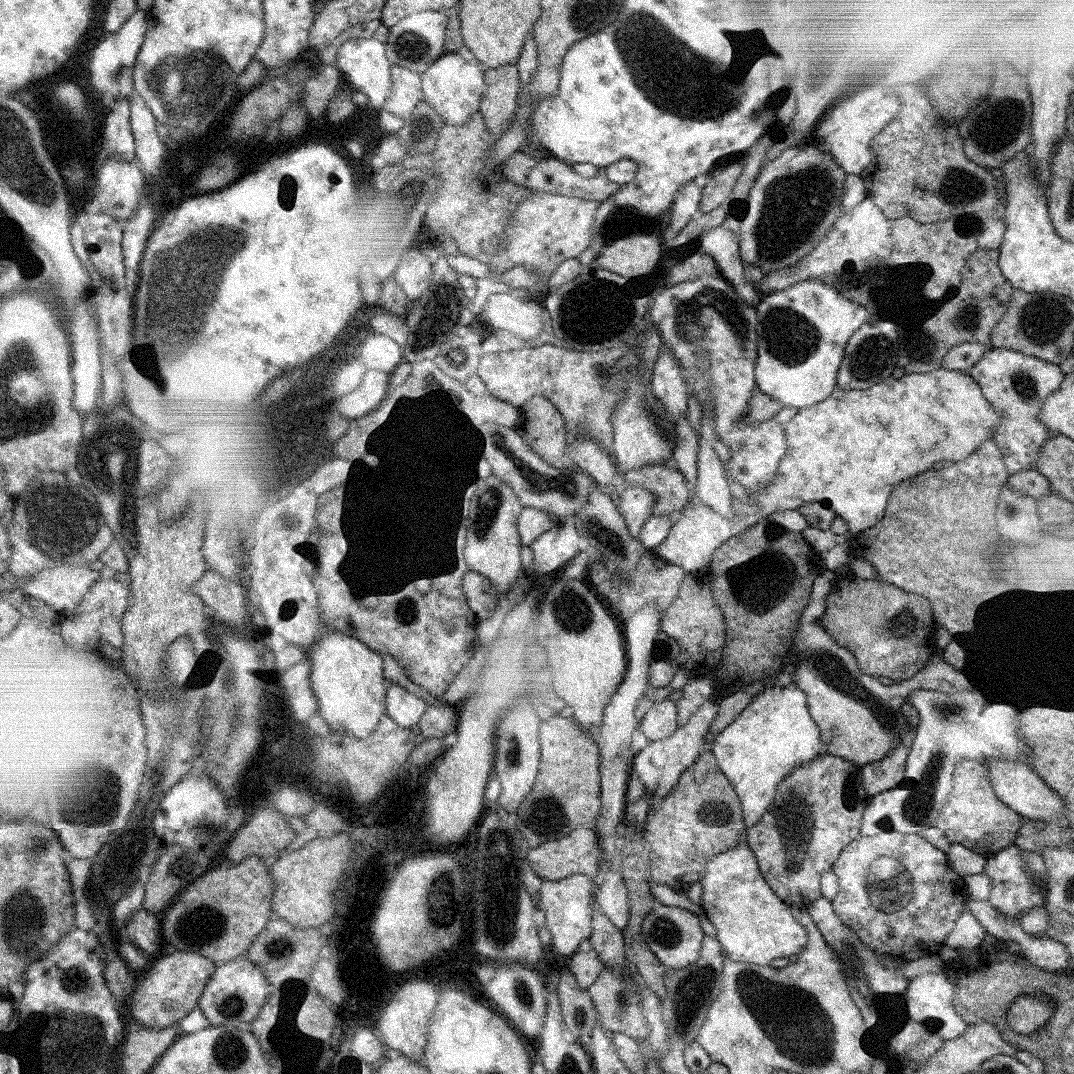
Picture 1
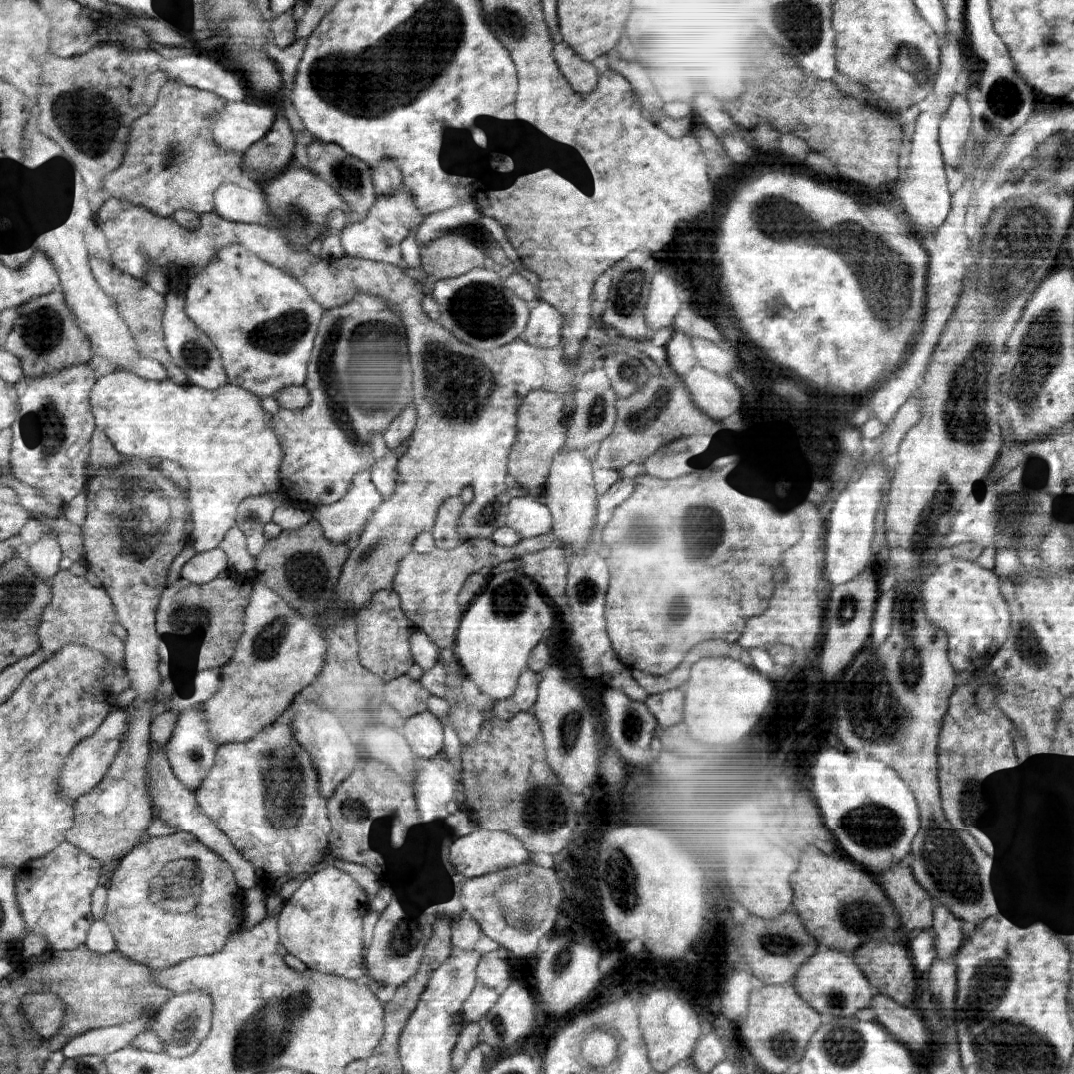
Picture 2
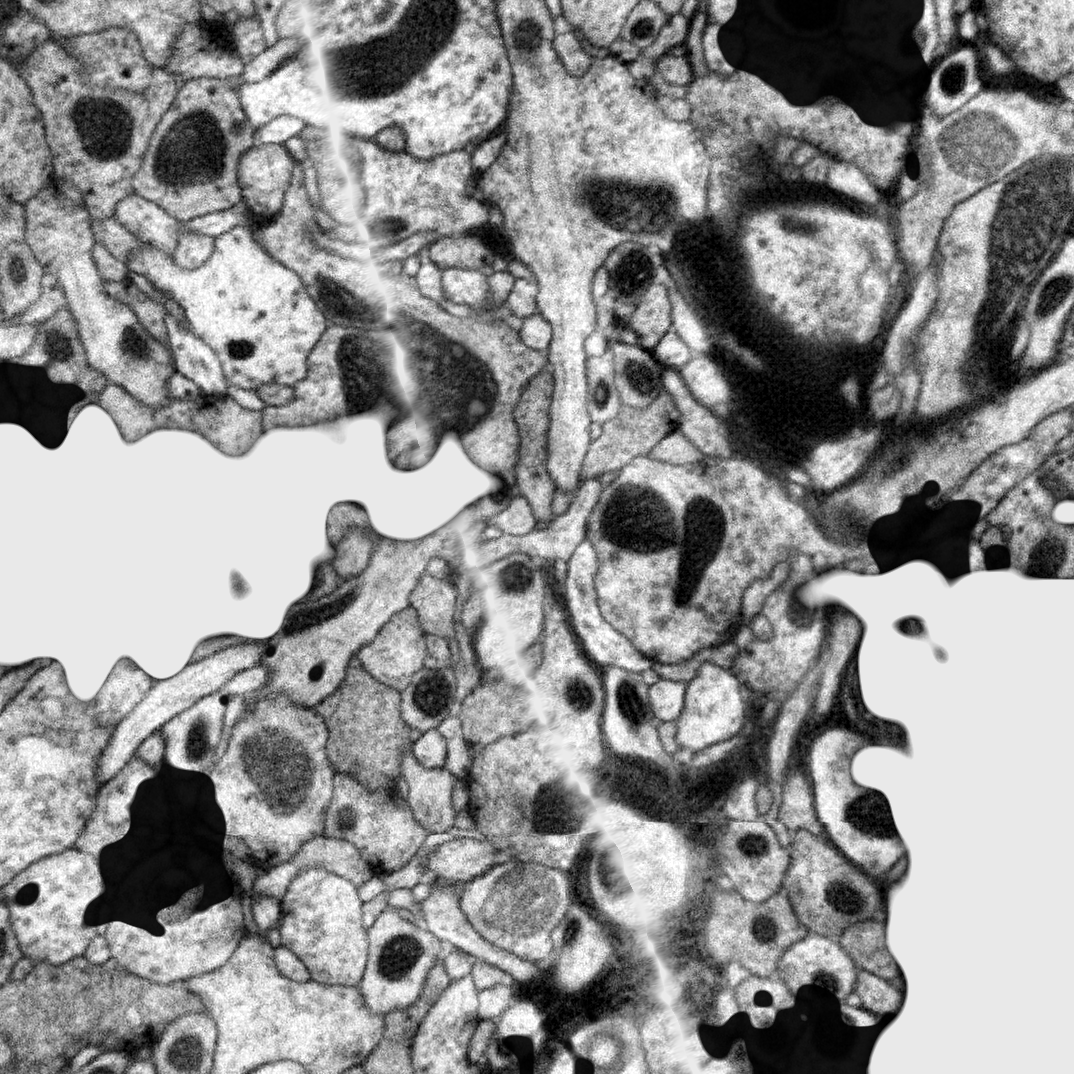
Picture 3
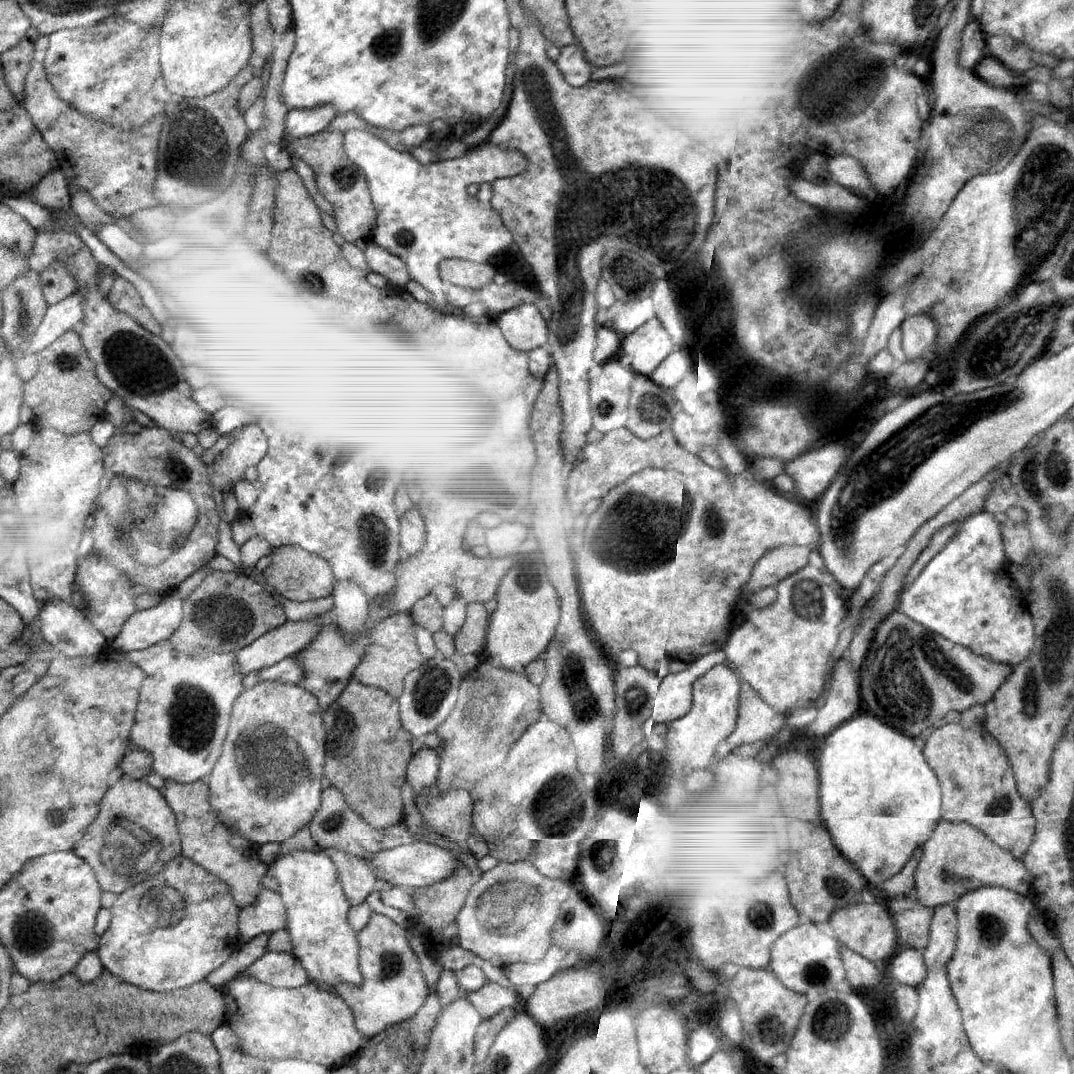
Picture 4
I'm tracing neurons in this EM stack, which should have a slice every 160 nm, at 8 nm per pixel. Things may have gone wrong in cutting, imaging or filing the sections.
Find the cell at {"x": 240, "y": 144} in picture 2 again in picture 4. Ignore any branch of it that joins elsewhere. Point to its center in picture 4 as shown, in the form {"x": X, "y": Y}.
{"x": 299, "y": 122}

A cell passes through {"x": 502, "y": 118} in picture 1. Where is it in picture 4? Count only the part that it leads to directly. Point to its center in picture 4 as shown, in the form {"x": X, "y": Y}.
{"x": 572, "y": 61}

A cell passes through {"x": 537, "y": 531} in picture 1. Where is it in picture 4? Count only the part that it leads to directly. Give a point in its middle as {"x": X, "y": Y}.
{"x": 503, "y": 542}

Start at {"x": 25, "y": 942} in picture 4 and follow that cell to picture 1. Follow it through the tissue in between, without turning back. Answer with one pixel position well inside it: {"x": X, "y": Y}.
{"x": 1012, "y": 893}

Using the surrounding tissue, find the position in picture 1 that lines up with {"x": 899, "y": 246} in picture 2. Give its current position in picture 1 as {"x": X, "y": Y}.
{"x": 174, "y": 246}

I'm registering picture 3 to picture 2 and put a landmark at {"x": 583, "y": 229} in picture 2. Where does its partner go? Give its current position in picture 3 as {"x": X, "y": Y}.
{"x": 581, "y": 223}

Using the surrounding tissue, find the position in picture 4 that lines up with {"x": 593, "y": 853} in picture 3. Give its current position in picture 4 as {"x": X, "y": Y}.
{"x": 587, "y": 858}

